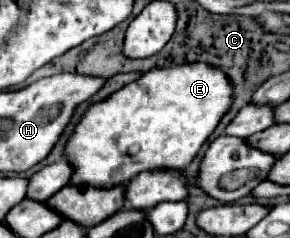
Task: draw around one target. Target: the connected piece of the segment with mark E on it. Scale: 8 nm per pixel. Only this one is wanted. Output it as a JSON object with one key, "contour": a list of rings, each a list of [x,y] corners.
{"contour":[[[183,63],[169,65],[155,71],[143,73],[137,81],[125,85],[109,99],[89,107],[83,119],[77,123],[75,133],[71,135],[65,157],[75,167],[71,183],[75,185],[95,185],[95,187],[111,187],[119,183],[129,183],[141,171],[151,171],[159,167],[185,169],[197,157],[199,149],[207,141],[207,137],[215,131],[223,115],[233,105],[233,81],[215,65],[207,63]]]}

